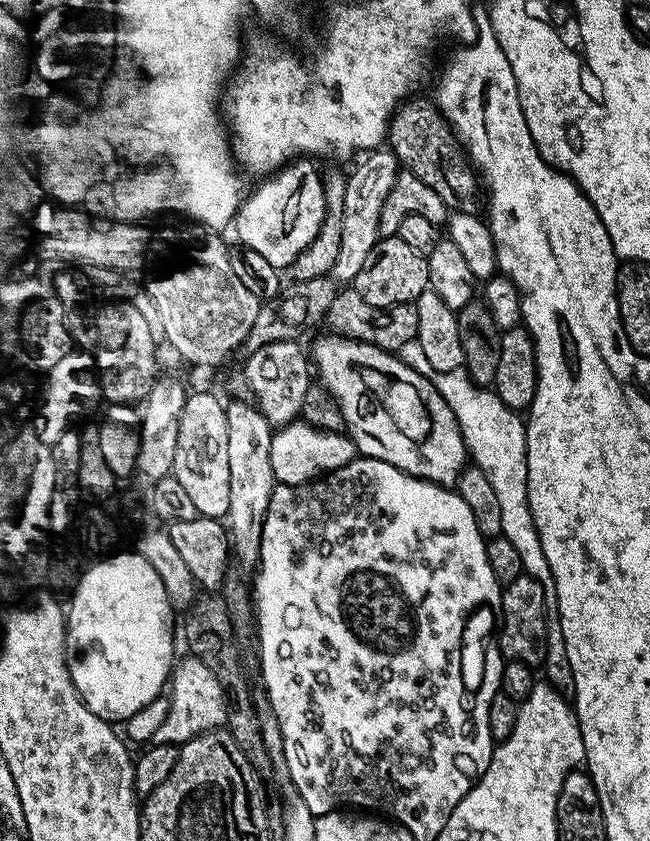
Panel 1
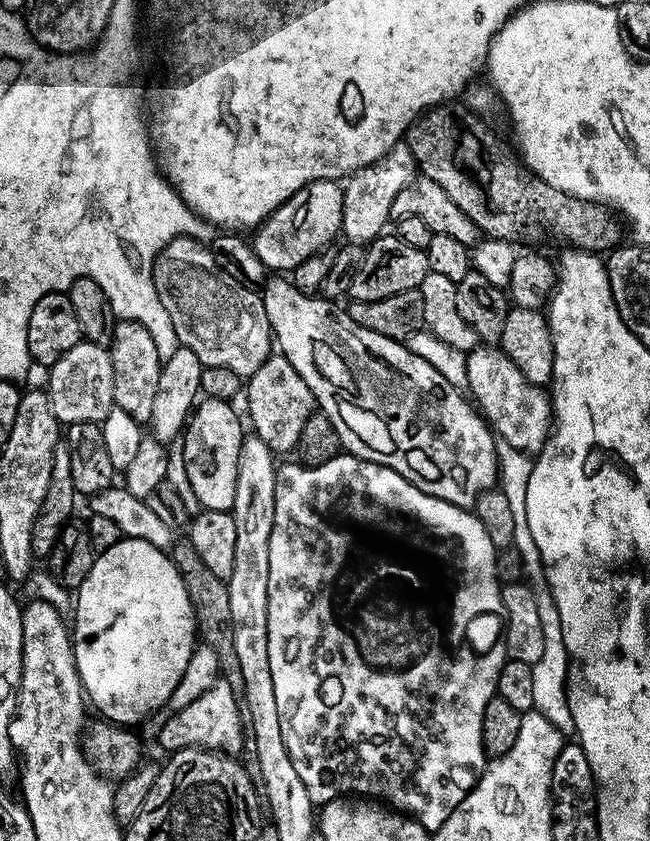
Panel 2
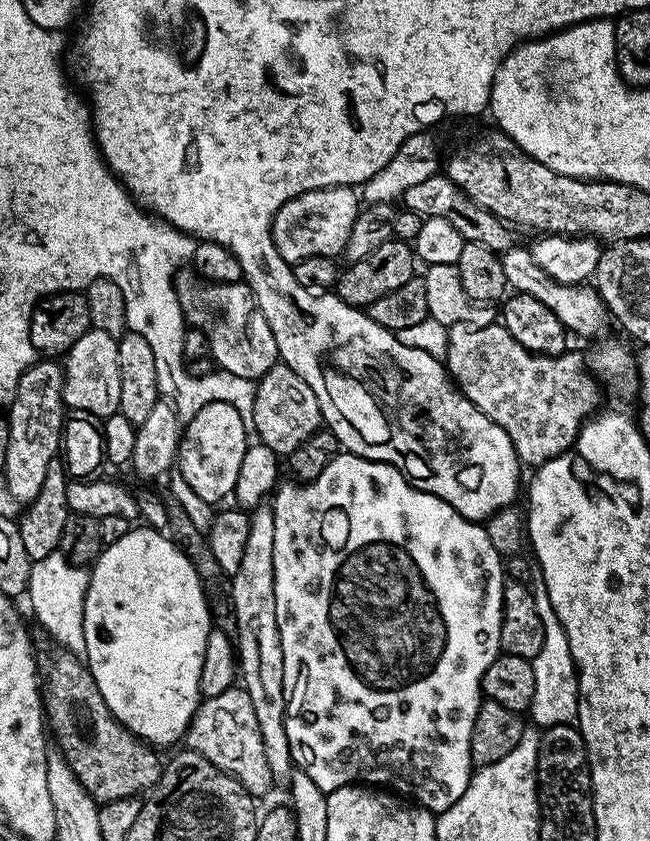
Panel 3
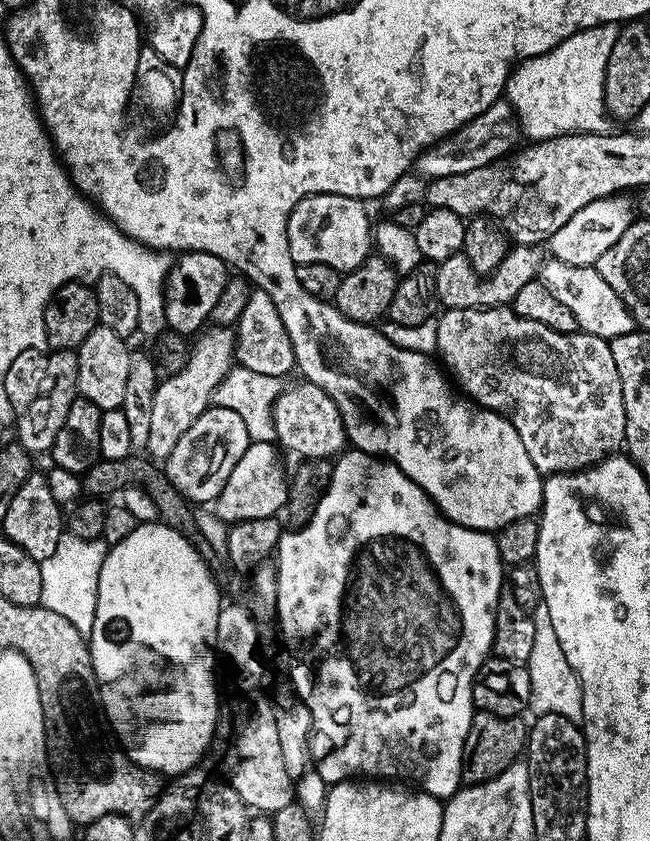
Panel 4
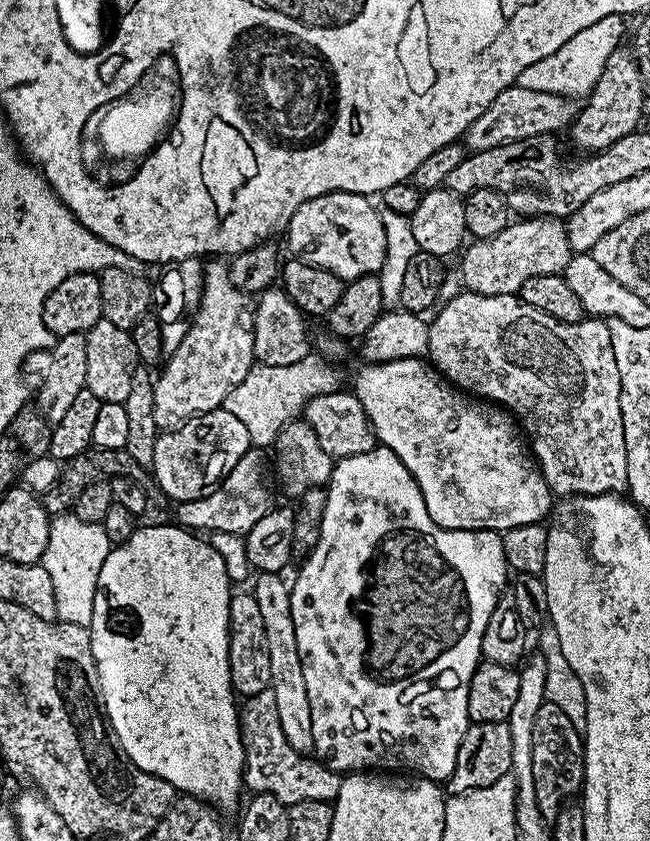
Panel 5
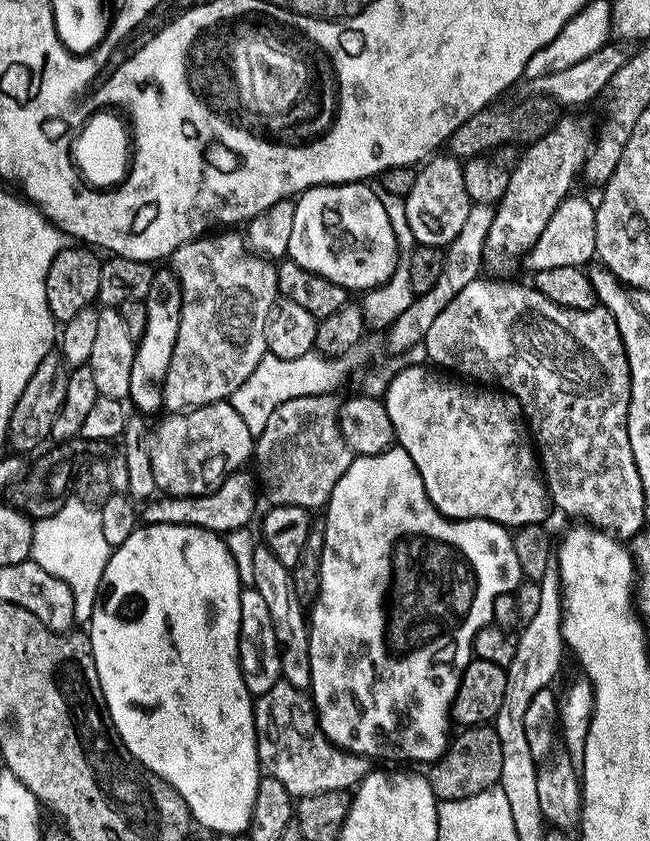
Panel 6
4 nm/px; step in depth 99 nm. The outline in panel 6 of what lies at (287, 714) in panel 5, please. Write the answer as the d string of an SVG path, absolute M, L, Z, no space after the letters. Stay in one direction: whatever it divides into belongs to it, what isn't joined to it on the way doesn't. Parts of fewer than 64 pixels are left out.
M262 542L257 543L253 550L254 560L254 582L252 587L258 594L262 594L263 601L270 612L273 620L274 638L280 648L280 675L290 686L295 688L311 689L312 679L310 678L310 646L308 645L308 628L306 620L296 616L298 601L292 592L292 574L290 569L282 566L274 554Z

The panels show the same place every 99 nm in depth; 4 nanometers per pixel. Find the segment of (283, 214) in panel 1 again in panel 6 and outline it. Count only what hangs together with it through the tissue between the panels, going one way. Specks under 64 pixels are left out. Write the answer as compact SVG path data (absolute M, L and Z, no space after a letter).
M364 182L355 184L319 184L316 188L308 188L305 192L301 192L295 201L296 209L294 210L294 226L291 227L291 235L287 259L293 260L298 266L302 266L306 270L310 270L314 274L322 274L322 278L330 278L330 282L338 282L338 286L349 290L367 290L369 288L377 288L379 284L384 284L394 274L396 263L402 259L400 252L400 244L396 241L398 230L394 226L390 226L390 214L386 214L386 210L382 207L380 201L380 192L375 187L369 186Z

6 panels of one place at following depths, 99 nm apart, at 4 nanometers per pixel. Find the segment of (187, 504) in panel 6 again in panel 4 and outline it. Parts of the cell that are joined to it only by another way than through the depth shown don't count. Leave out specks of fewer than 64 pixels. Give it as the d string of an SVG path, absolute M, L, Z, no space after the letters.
M251 441L246 453L238 458L237 465L230 472L220 495L212 504L213 513L226 525L276 516L285 509L288 502L288 481L286 468L284 472L277 453L279 454L277 447L271 442Z

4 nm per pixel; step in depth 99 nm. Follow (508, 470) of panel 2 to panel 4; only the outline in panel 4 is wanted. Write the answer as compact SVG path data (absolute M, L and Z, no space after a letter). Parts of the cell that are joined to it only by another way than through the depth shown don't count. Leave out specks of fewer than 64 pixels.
M543 602L531 609L534 622L534 647L530 650L527 670L530 674L530 702L528 708L536 716L542 714L562 714L562 718L570 718L570 722L583 725L582 686L576 677L576 671L566 662L566 654L558 643L558 634L554 634L554 625L550 623L550 610L546 610Z

